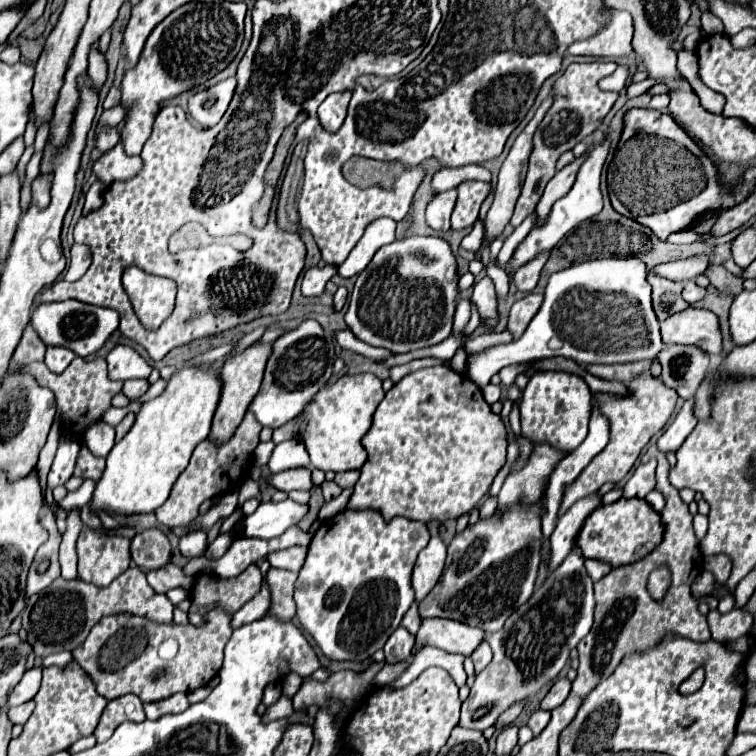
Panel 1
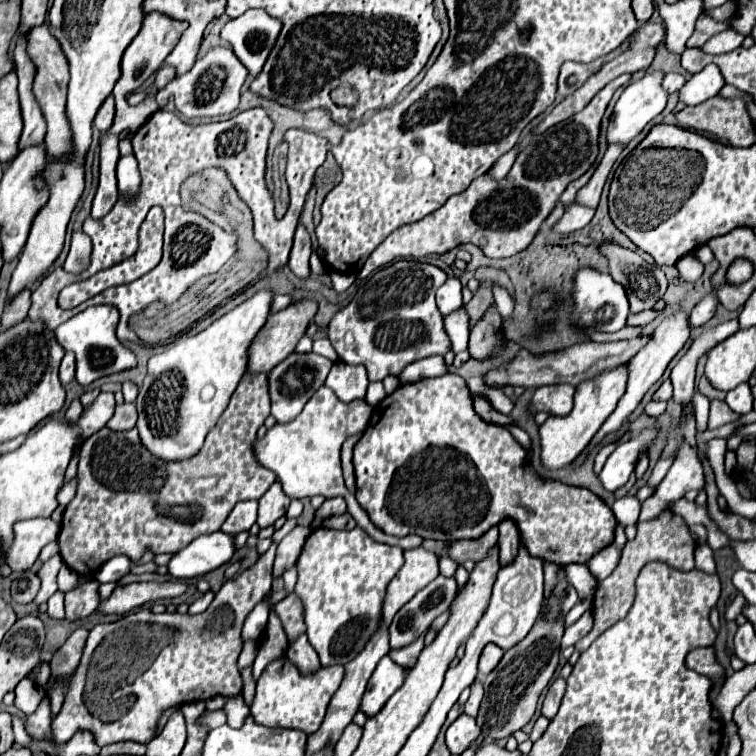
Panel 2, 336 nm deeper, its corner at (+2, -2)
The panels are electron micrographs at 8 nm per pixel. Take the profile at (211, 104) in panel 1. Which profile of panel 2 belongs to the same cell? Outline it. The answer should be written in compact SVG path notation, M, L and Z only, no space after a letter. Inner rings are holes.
M214 47L204 57L200 57L194 67L176 77L168 89L174 97L176 109L192 119L192 117L214 117L214 115L230 115L240 101L240 89L248 77L248 69L240 63L230 47Z

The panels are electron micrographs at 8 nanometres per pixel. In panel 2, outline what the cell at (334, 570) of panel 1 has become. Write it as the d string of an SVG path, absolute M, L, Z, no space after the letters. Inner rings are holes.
M320 527L308 537L298 557L298 583L294 593L304 603L306 635L320 657L320 665L346 665L352 661L380 625L386 587L402 567L402 549L378 543L360 527L336 531Z

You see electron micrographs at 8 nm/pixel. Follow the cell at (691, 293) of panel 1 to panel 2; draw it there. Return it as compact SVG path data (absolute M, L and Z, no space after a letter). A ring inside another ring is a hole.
M712 289L698 305L694 305L694 309L690 313L690 325L692 327L706 325L714 317L716 307L718 307L718 295L716 295L716 289Z

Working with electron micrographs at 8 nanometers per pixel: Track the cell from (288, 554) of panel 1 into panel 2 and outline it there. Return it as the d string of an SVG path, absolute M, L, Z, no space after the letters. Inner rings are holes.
M270 547L252 569L240 573L236 579L230 579L222 585L216 593L212 605L200 615L180 615L180 613L160 613L154 615L148 609L138 609L128 613L126 617L114 623L96 625L86 641L84 655L80 667L70 683L66 693L62 711L54 719L54 741L64 745L76 731L88 731L94 735L96 745L104 747L118 741L138 741L148 743L154 737L154 729L158 717L164 709L176 703L190 703L190 701L206 701L210 697L236 697L242 691L242 679L238 671L238 655L242 651L242 621L246 621L246 613L254 609L254 605L270 591L272 587L272 563L274 563L276 547ZM154 625L170 627L174 633L168 633L168 641L156 655L156 639L154 639Z

